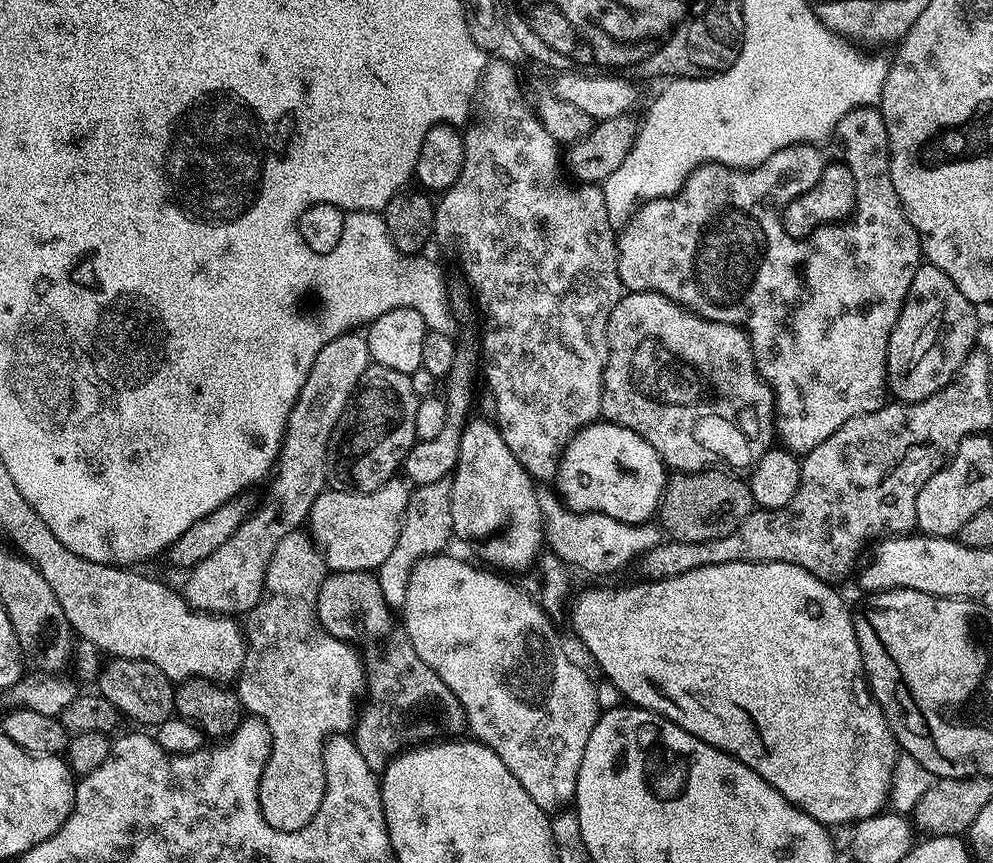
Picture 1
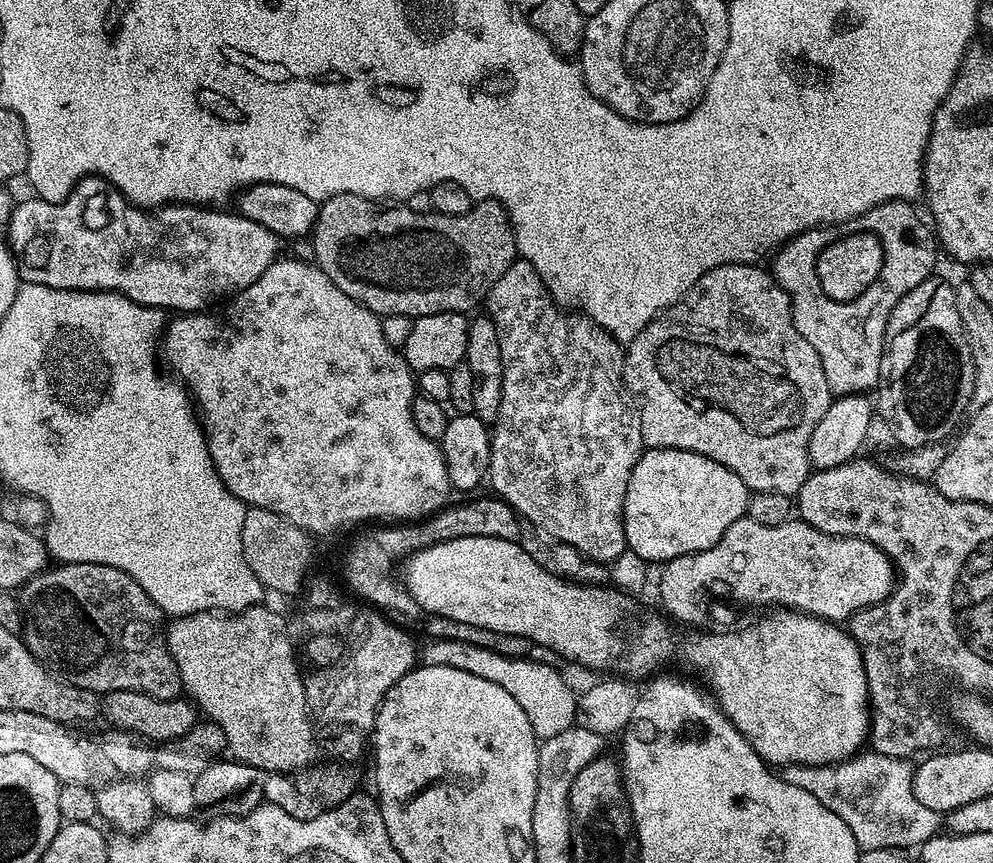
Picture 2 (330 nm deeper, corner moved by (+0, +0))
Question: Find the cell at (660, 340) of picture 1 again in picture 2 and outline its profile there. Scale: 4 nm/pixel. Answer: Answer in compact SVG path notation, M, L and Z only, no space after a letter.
M723 264L714 270L710 270L693 288L684 295L680 301L666 312L660 313L655 320L649 322L640 331L638 338L634 338L628 345L624 354L624 383L636 392L641 392L648 399L642 420L644 443L648 448L677 448L687 452L697 452L738 474L742 482L752 492L773 492L792 498L800 491L810 473L810 461L808 458L808 443L810 434L814 434L814 426L826 414L826 410L832 406L834 394L826 382L826 374L822 370L822 364L818 358L818 352L814 346L798 334L798 330L792 321L792 303L789 296L775 276L767 269L752 264Z

